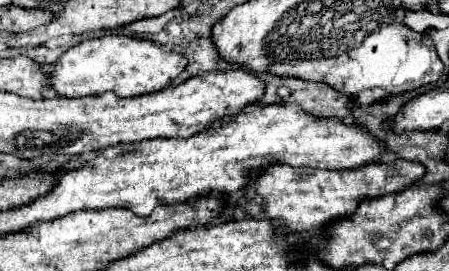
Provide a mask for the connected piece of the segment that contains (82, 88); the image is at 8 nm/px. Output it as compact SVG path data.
M108 35L82 41L56 59L52 63L48 87L54 89L58 97L86 97L102 95L106 91L116 93L118 97L136 97L168 87L186 65L188 61L184 55L162 51L148 39L144 41L126 35Z

